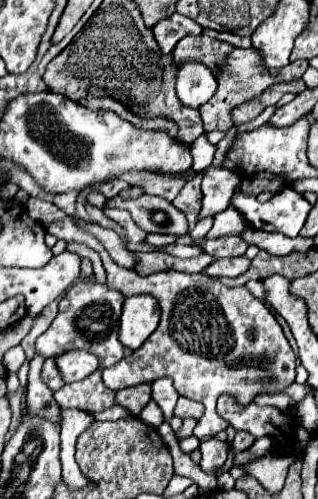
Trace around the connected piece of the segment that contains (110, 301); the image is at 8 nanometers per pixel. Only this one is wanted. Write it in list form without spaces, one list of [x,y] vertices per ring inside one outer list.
[[[94,277],[78,279],[60,301],[60,311],[46,333],[36,341],[36,351],[44,357],[58,357],[72,349],[84,349],[100,357],[104,367],[118,363],[124,357],[124,347],[118,341],[118,321],[124,295],[106,285],[100,285]]]

